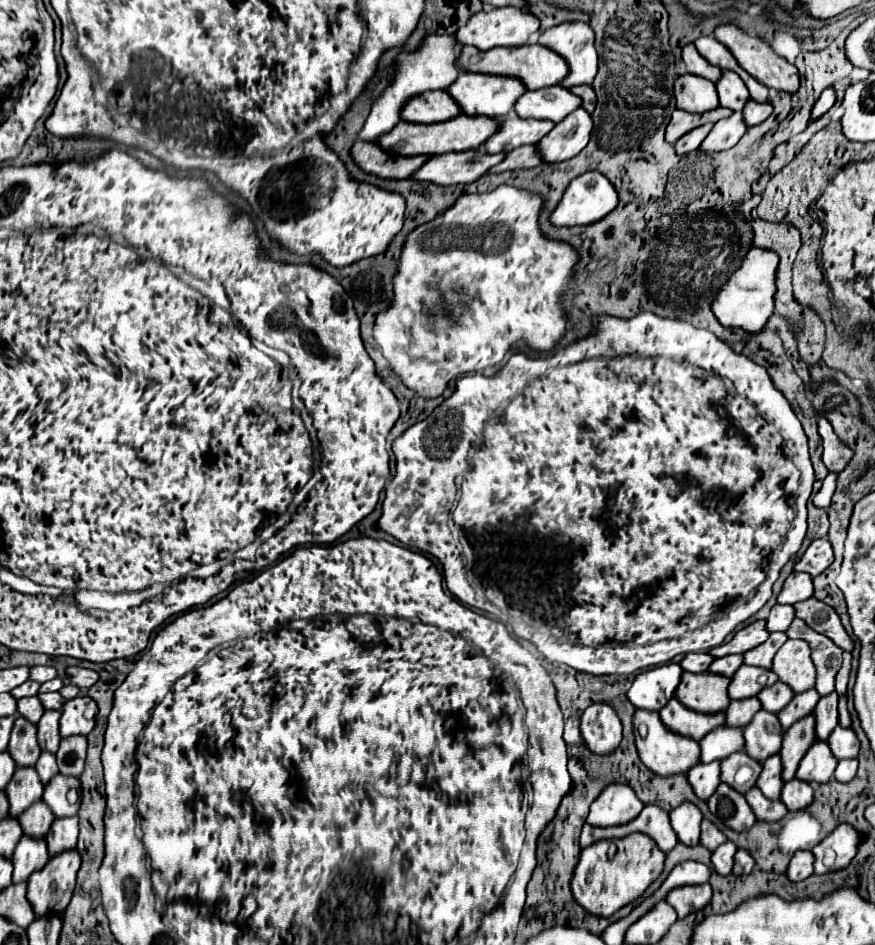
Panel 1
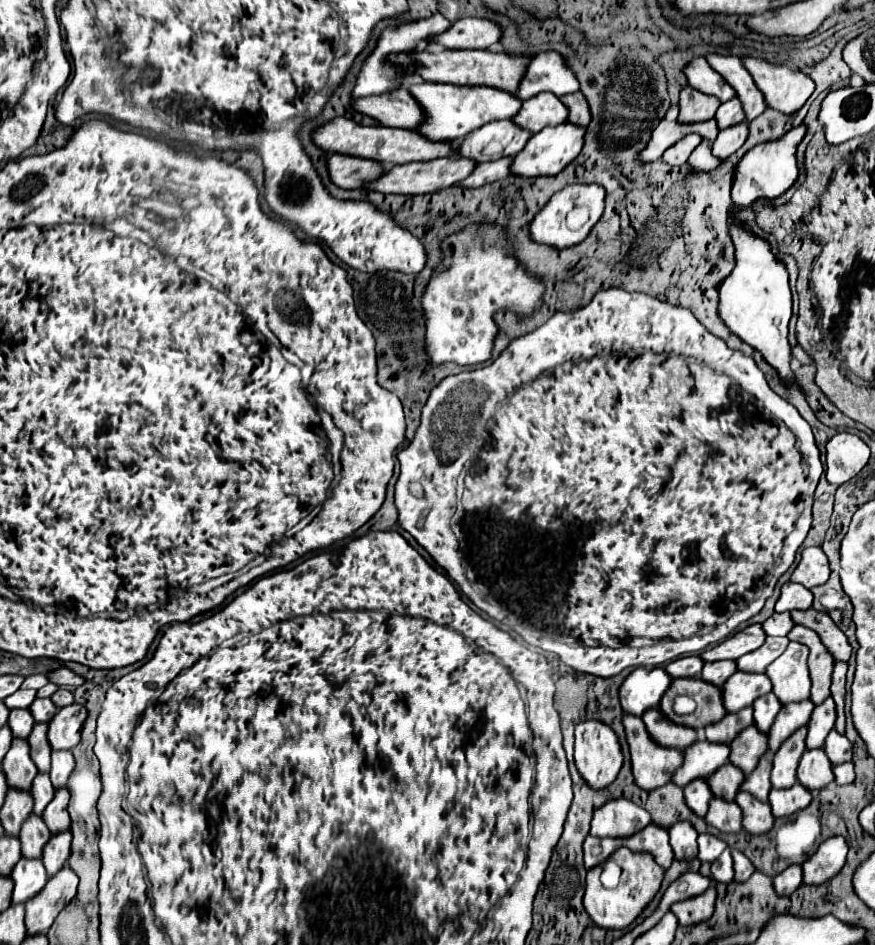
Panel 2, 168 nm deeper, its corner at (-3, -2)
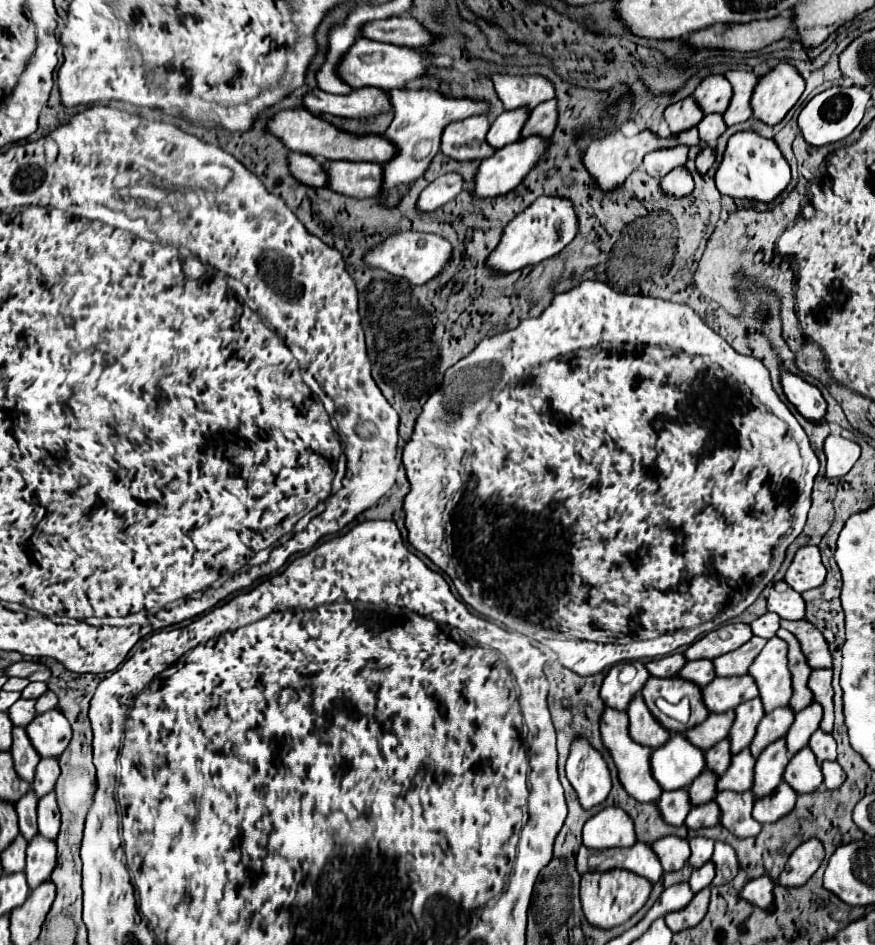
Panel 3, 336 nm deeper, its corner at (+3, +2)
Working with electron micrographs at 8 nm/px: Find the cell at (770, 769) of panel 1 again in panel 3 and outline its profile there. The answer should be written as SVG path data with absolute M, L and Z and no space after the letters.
M743 749L737 755L733 755L727 773L723 773L715 785L717 791L735 791L735 793L749 791L753 779L753 765L755 759L749 753L749 749Z

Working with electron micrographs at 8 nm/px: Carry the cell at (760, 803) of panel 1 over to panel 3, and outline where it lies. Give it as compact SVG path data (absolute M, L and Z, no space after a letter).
M721 791L715 795L715 803L721 809L721 825L739 839L755 837L761 833L761 825L751 817L753 795Z

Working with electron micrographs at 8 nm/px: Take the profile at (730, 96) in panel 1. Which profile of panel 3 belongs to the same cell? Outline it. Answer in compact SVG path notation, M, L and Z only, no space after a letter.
M717 113L703 117L701 123L697 125L699 139L705 145L715 145L715 141L725 133L725 129L727 127L725 127L725 121L723 121L723 115L717 115Z

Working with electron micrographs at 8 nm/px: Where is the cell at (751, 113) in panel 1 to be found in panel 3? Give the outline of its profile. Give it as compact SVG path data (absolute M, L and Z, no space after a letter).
M705 147L705 149L697 155L697 173L699 173L699 175L705 175L705 173L711 169L713 161L715 161L713 149L711 149L711 147Z

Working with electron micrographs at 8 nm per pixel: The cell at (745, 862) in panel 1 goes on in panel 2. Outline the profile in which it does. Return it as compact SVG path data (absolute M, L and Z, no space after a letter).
M737 849L733 851L733 861L735 861L735 881L747 881L755 871L753 863Z

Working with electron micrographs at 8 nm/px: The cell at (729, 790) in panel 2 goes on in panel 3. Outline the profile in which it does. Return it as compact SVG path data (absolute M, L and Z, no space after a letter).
M703 771L687 789L689 797L691 797L691 805L703 805L703 803L711 801L715 797L715 781L717 781L715 773Z

